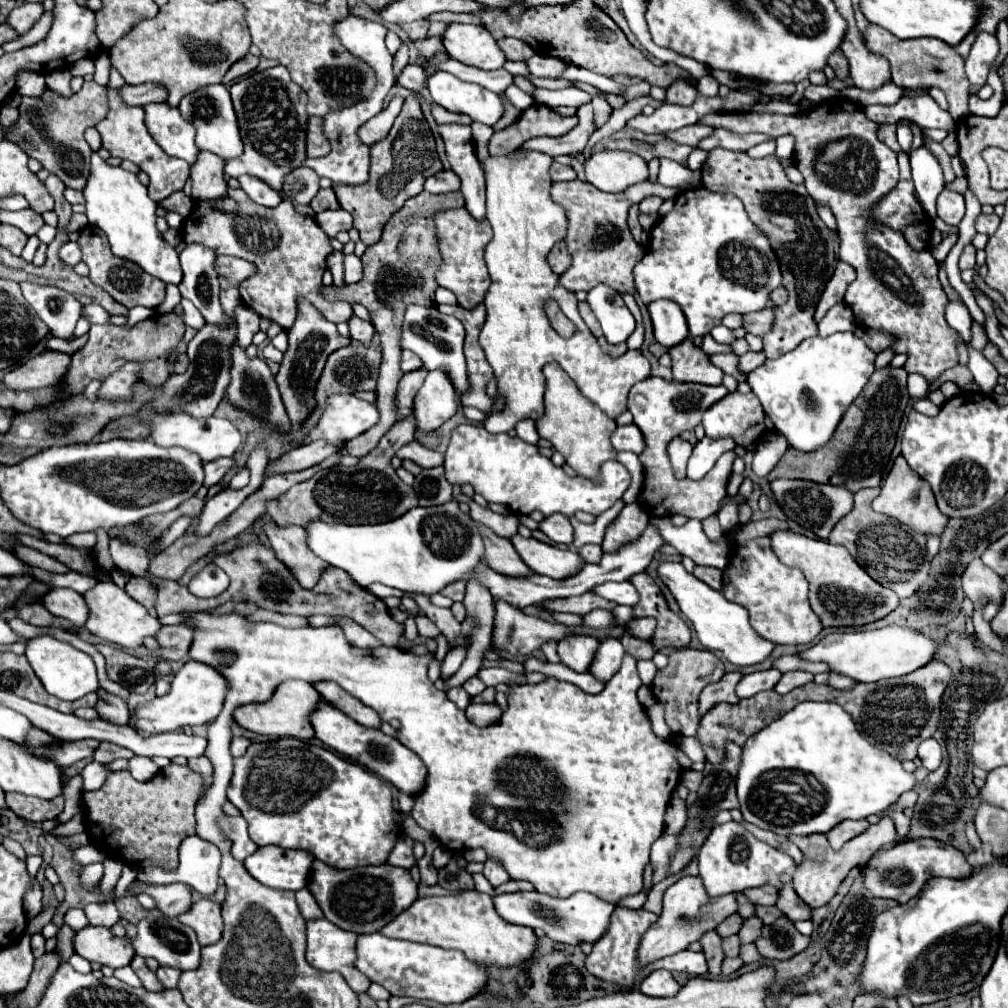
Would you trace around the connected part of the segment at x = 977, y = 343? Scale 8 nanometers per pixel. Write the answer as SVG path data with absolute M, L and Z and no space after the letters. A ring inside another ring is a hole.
M973 322L973 328L971 328L971 330L973 330L973 342L971 342L971 346L981 352L981 350L985 348L985 344L989 342L987 336L985 336L985 330L983 330L977 322Z

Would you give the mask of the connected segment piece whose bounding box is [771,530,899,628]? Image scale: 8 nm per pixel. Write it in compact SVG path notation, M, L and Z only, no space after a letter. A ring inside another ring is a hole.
M779 530L771 536L773 552L785 566L799 568L809 582L809 602L819 616L821 626L845 628L863 626L885 618L899 606L899 596L875 582L843 546L831 546L827 540L813 540L791 530Z

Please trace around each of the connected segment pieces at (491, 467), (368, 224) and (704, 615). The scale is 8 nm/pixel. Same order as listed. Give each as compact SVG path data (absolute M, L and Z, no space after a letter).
M461 424L453 430L445 452L445 476L451 484L471 484L487 502L505 504L515 514L541 510L545 516L555 512L569 516L577 510L599 516L623 496L631 482L629 470L617 460L603 462L595 480L583 476L571 478L563 468L541 456L537 446L531 446L521 438L511 438L509 434L491 434L481 424Z
M411 96L405 100L403 110L397 116L389 136L371 146L371 178L367 186L333 186L333 190L341 208L353 216L361 240L371 246L379 242L383 226L387 224L391 214L397 212L405 204L405 200L421 194L427 176L433 176L441 170L443 164L435 150L435 138L423 118L419 100Z
M663 562L659 566L659 576L669 586L671 594L679 602L681 612L689 618L689 622L693 624L693 628L697 632L699 642L707 650L721 652L725 656L725 660L729 660L735 666L755 666L773 652L775 644L759 638L759 634L755 634L755 630L751 630L747 610L741 604L735 604L735 602L729 602L727 598L723 598L723 594L719 590L709 588L705 582L701 582L691 572L687 572L681 562Z

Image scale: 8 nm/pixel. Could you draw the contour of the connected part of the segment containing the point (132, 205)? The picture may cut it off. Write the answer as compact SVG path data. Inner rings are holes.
M93 152L91 174L87 186L83 188L83 196L89 224L99 226L107 234L115 256L137 262L143 270L147 270L147 274L161 278L165 284L181 282L183 272L179 266L179 254L161 238L161 232L155 226L157 204L149 198L147 188L135 174L123 170L121 166L109 166L97 152Z

